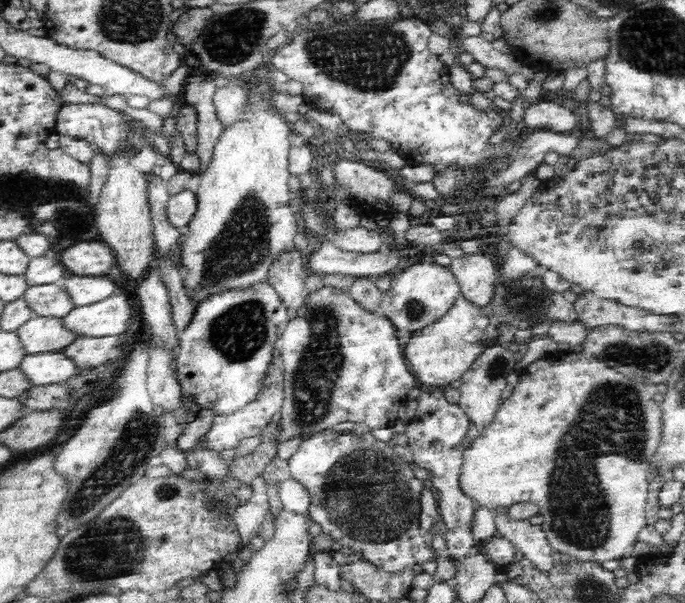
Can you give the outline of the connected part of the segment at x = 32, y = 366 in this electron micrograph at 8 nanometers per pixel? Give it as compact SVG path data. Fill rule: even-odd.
M64 351L28 354L20 369L36 386L65 383L81 371L72 357Z

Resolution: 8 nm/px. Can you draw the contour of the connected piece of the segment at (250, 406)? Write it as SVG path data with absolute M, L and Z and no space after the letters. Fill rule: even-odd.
M275 361L268 365L263 379L261 380L260 390L256 396L246 403L243 407L233 410L231 413L222 413L215 416L210 431L205 435L210 448L220 451L235 448L239 442L249 437L259 437L263 426L266 426L270 419L281 410L284 392L284 377L282 367L279 362Z

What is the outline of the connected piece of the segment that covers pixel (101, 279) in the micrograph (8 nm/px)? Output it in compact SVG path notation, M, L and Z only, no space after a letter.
M69 274L61 283L74 297L77 307L88 306L112 296L118 284L110 276L80 276Z

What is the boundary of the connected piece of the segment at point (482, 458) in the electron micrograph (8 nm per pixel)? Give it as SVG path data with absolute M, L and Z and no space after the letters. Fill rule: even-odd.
M557 351L542 360L536 360L528 368L519 373L519 381L513 388L509 398L498 407L496 416L490 426L486 426L481 434L465 449L460 474L460 486L468 497L476 504L488 507L493 511L497 506L511 506L515 502L532 501L538 504L538 513L543 516L541 527L554 551L570 555L583 561L607 563L630 554L630 550L638 541L638 534L647 524L645 523L644 508L647 503L648 459L656 450L657 440L661 434L661 404L652 399L654 389L648 384L610 368L603 360L587 357L582 351Z

